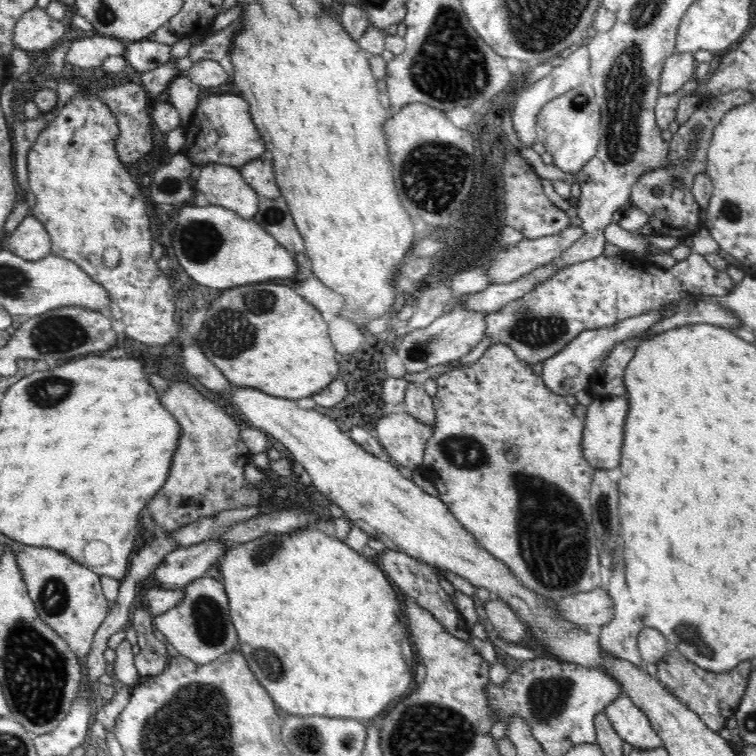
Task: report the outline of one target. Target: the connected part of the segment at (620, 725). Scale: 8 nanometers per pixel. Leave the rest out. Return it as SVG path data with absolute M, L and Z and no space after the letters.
M622 692L606 708L604 714L610 719L614 731L636 750L652 750L663 746L662 739L650 725L644 711Z

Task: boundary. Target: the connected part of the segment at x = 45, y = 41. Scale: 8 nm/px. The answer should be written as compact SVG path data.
M38 6L24 12L14 28L13 43L31 53L55 47L64 36L66 27Z

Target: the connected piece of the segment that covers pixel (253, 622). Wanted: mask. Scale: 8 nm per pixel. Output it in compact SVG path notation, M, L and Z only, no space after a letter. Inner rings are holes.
M302 528L292 534L265 535L262 539L250 540L249 543L239 543L230 546L226 555L218 562L221 570L220 579L230 600L230 617L234 628L238 632L238 642L246 661L259 683L270 693L274 704L282 713L296 716L328 716L336 718L356 719L367 725L376 716L382 716L390 706L394 706L400 698L408 696L415 686L414 652L410 633L406 627L406 614L401 613L398 596L392 584L386 579L384 571L378 569L372 561L360 556L358 552L348 547L344 541L329 537L314 528Z

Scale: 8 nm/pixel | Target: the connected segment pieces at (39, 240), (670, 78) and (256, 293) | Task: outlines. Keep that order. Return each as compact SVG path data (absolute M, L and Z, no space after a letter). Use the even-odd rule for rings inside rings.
M26 216L14 232L3 238L2 246L24 260L40 260L52 253L50 234L36 217Z
M675 52L666 59L660 76L659 94L674 94L686 82L695 79L698 64L689 52Z
M250 284L224 290L207 311L198 340L204 348L204 354L222 371L232 386L258 388L270 396L296 401L320 392L334 380L338 372L337 351L330 342L328 324L308 300L295 292L294 286Z

